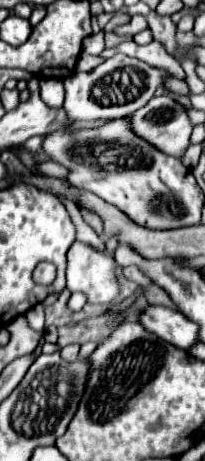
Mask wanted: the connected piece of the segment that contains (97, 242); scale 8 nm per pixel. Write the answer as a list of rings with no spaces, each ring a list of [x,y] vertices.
[[[55,194],[55,196],[63,202],[65,210],[69,210],[69,214],[71,214],[71,222],[75,222],[75,236],[77,236],[77,240],[79,240],[79,242],[85,242],[85,244],[89,244],[89,246],[93,246],[93,248],[97,248],[97,250],[105,250],[105,246],[103,246],[103,238],[97,236],[95,230],[81,218],[79,208],[77,208],[73,202],[69,202],[65,196],[61,196],[61,194]]]

